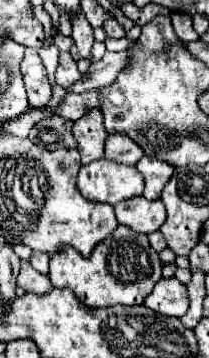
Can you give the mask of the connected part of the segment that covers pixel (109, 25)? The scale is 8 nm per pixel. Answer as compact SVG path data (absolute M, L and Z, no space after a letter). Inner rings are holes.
M116 18L107 19L103 24L103 28L110 38L124 38L124 36L126 36L124 26L122 26L122 24L118 24L118 20L116 20Z

